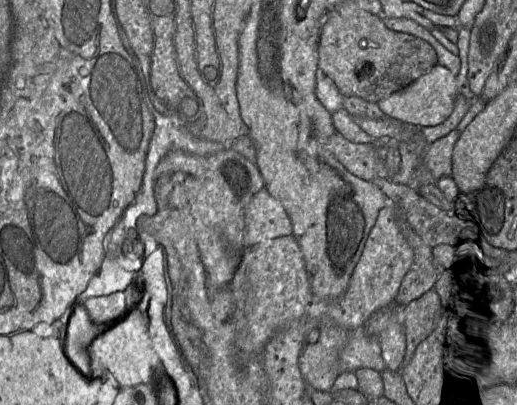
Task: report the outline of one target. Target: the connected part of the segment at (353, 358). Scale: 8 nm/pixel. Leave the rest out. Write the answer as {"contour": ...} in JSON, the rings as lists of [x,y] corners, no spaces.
{"contour":[[[355,330],[340,353],[339,373],[355,372],[360,368],[382,373],[386,366],[379,340],[366,335],[364,330]]]}

